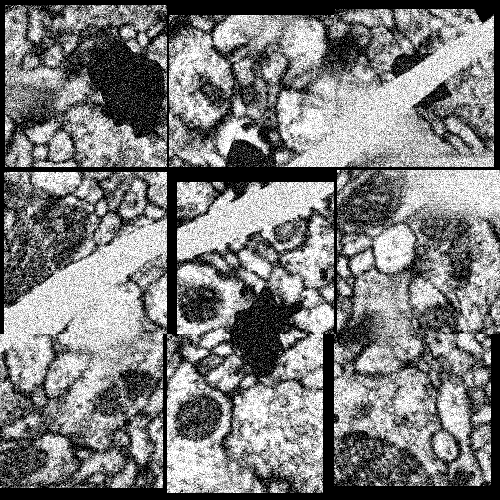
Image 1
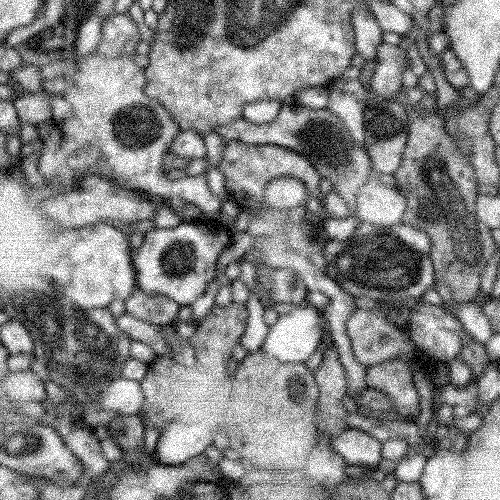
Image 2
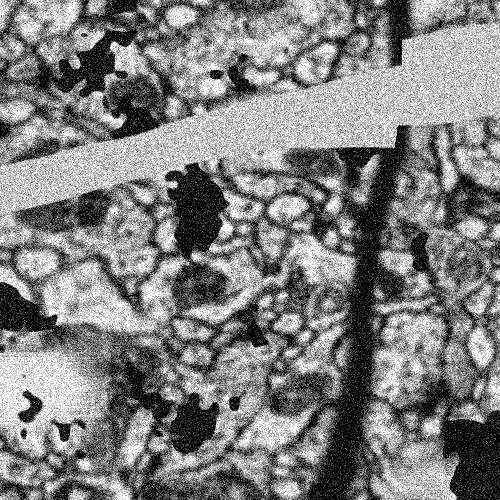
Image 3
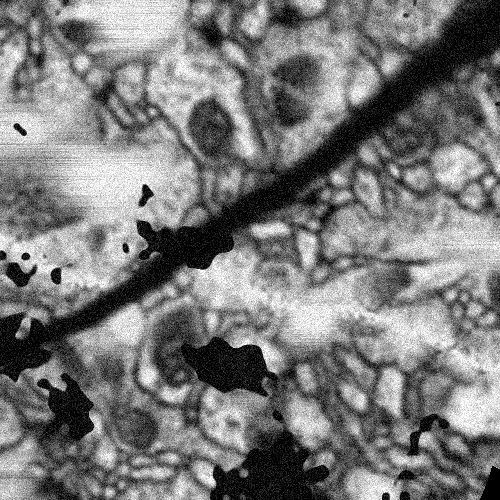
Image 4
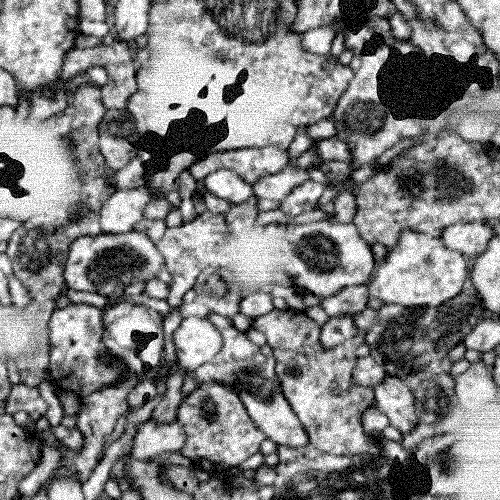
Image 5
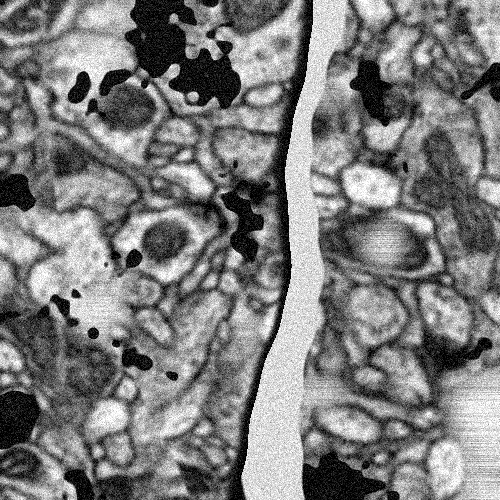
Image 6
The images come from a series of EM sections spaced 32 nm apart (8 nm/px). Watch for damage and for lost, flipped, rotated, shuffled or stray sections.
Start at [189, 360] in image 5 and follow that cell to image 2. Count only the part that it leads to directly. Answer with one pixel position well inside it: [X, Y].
[295, 337]

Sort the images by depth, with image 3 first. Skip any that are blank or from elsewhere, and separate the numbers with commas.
3, 5, 4, 1, 6, 2

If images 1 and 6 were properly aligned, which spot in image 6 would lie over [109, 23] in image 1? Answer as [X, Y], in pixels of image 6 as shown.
[204, 491]

